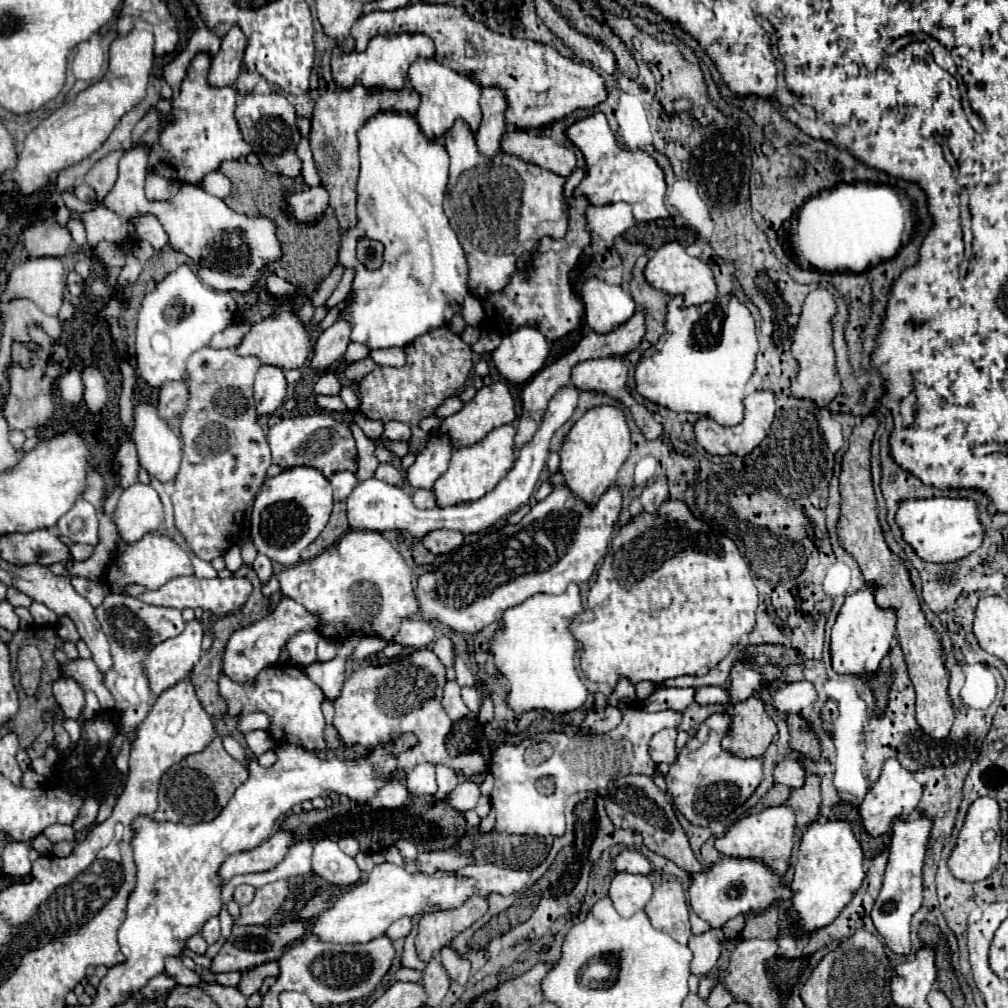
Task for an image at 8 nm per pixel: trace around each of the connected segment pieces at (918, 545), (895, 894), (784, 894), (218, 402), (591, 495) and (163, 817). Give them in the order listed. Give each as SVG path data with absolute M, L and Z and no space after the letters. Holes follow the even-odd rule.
M930 498L902 502L896 512L896 524L900 526L902 540L910 544L918 558L924 562L956 562L974 552L982 538L984 528L976 518L976 502L964 498Z
M924 816L892 822L892 840L890 840L888 864L884 870L884 882L874 902L874 908L870 912L874 928L884 938L886 946L892 952L898 952L904 956L910 954L910 920L914 912L922 906L922 864L924 864L930 828L932 828L932 822Z
M724 858L720 864L714 864L712 870L694 874L688 888L688 902L692 910L712 928L722 928L730 918L738 914L766 910L770 904L788 900L790 896L790 888L784 886L782 878L776 878L776 874L772 874L772 870L764 866L764 862L748 862L740 858ZM730 890L734 890L736 896L730 896Z
M200 348L186 362L186 386L188 386L188 402L184 416L180 416L180 434L184 442L182 466L174 480L174 526L184 536L188 548L200 560L214 560L224 556L224 552L238 542L242 530L242 516L248 504L256 498L266 470L272 464L270 448L266 442L266 434L256 418L256 406L252 398L252 386L256 370L260 368L260 360L254 356L242 358L234 354L234 348L214 350Z
M600 406L588 410L568 432L566 442L560 450L560 472L564 476L564 486L568 486L578 498L582 498L590 508L598 498L614 486L616 474L630 454L630 430L622 410L614 406Z
M216 736L202 752L190 754L180 764L172 766L168 774L164 774L158 792L158 810L154 820L158 822L180 822L180 824L198 824L208 822L220 814L220 810L228 804L232 794L240 784L248 780L246 768L236 762L222 746L222 738Z

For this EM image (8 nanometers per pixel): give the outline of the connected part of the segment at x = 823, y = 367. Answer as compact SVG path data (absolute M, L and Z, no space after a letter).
M824 288L810 292L802 304L802 314L794 328L792 348L790 348L792 358L798 362L798 376L790 386L792 396L808 398L820 408L828 406L832 402L832 398L840 392L840 380L838 380L836 366L834 366L834 350L830 346L830 340L832 340L830 318L834 316L834 312L836 312L834 298Z

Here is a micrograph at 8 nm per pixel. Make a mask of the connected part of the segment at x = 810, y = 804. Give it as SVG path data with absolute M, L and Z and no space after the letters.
M806 776L804 786L798 790L792 790L784 804L794 810L796 826L802 828L802 826L816 822L820 800L822 800L820 798L820 778L818 776Z

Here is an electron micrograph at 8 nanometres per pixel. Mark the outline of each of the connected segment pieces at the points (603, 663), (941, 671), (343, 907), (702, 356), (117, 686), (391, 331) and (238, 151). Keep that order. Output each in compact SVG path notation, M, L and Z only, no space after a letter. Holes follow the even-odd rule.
M666 500L656 514L642 512L638 518L634 518L630 524L626 524L620 530L620 534L612 540L612 546L610 546L610 550L606 554L606 560L604 560L604 564L602 564L602 568L598 572L598 580L590 588L588 606L580 616L574 618L570 630L572 630L574 638L584 648L580 664L582 664L582 672L586 674L586 678L590 678L594 682L608 682L610 686L616 686L616 682L620 678L628 678L632 684L638 684L642 680L662 682L662 680L684 676L684 674L688 674L688 676L704 676L710 668L718 666L720 660L724 660L728 656L728 652L740 642L740 638L744 634L752 632L752 628L756 626L756 606L758 606L758 592L756 592L750 568L744 562L744 558L740 556L736 544L730 538L712 532L704 522L698 522L692 514L688 514L688 506L684 506L684 502Z
M866 416L858 426L854 426L848 442L848 450L842 456L842 470L840 470L840 518L838 518L838 540L842 548L858 562L860 572L874 588L878 608L892 608L896 610L896 638L900 642L908 676L916 690L916 722L922 732L932 738L946 738L952 726L954 710L952 700L948 696L948 672L944 668L944 660L940 654L940 640L936 630L926 622L918 596L910 584L910 576L902 564L902 560L892 554L882 538L882 530L878 524L876 512L876 498L870 482L870 444L874 432L878 428L878 420L874 416Z
M382 862L376 864L370 872L370 878L364 884L352 886L350 890L342 892L334 906L324 910L312 924L312 934L318 936L322 942L336 942L336 944L360 944L360 942L370 942L386 932L386 928L402 918L402 916L416 916L424 914L428 910L448 910L456 908L466 898L476 894L472 878L460 880L454 876L454 872L438 872L432 876L416 872L410 876L402 866Z
M722 296L702 306L682 306L682 298L670 298L666 306L666 332L642 352L636 364L636 392L668 410L694 412L712 418L720 426L736 426L744 416L744 386L754 372L758 340L754 320L734 296Z
M128 594L106 596L106 600L96 608L96 616L110 642L112 656L114 656L114 666L106 674L106 688L112 692L116 710L122 716L122 726L110 742L110 756L116 758L126 740L126 734L144 720L144 714L148 714L148 706L152 706L152 702L154 702L154 696L148 690L148 680L144 678L140 662L142 662L146 650L152 648L156 642L164 642L168 638L178 636L184 630L184 620L182 620L180 610L176 610L176 608L150 606Z
M380 112L372 116L360 130L358 140L358 224L342 234L336 260L336 264L354 270L354 280L346 296L346 308L340 310L340 318L352 324L350 342L360 342L368 350L402 348L412 344L418 336L446 326L454 314L462 312L462 302L470 294L466 256L442 206L448 182L448 154L438 140L428 140L420 134L420 128L416 126L416 120L412 116L396 116L392 112ZM362 236L370 240L380 240L384 244L384 264L374 272L366 270L356 260L356 240Z
M198 54L190 62L188 74L186 74L186 78L182 80L182 86L180 86L180 94L174 96L174 100L172 100L172 120L166 122L162 132L158 128L160 128L160 122L164 118L156 108L150 108L148 114L132 130L132 146L142 144L150 150L150 154L148 154L148 172L160 174L172 184L196 184L198 186L198 184L202 184L202 180L208 172L218 170L220 162L238 160L240 156L248 156L252 152L252 148L244 142L244 138L240 134L240 128L238 128L238 122L234 118L234 106L236 106L236 96L238 96L236 90L230 88L230 86L212 88L206 80L208 68L210 68L208 54Z

